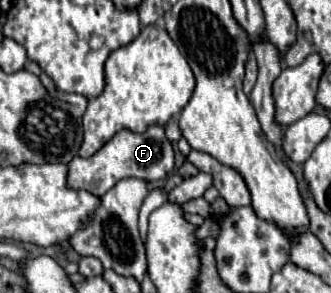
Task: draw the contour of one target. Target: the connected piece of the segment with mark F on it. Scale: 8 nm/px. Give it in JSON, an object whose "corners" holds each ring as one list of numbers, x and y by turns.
{"corners":[[149,125,145,133,133,133,129,129,123,129,113,135,93,157,75,157,69,163,69,175,67,185,71,189,85,189,97,197,103,197,109,189,117,185,117,181,127,177,139,177,147,181,165,179,167,173,173,169,173,147,171,141,165,137,163,125]]}

